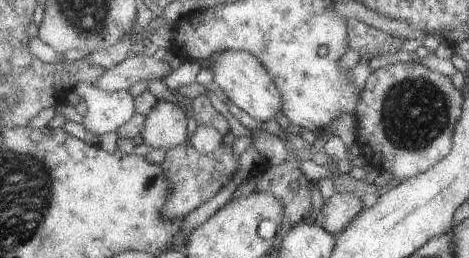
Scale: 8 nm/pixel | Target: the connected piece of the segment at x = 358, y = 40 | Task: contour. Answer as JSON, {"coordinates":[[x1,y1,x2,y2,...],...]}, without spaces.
{"coordinates":[[348,19,347,27,349,45,360,55,376,57,378,54,383,54,385,56,403,48,404,39,402,37,380,30,368,23]]}

